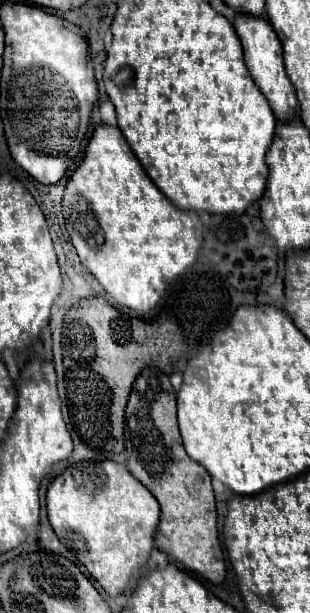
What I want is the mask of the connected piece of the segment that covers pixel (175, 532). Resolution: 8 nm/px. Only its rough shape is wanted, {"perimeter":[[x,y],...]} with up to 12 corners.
{"perimeter":[[169,378],[125,412],[129,472],[155,496],[157,550],[225,580],[211,476],[183,450]]}

